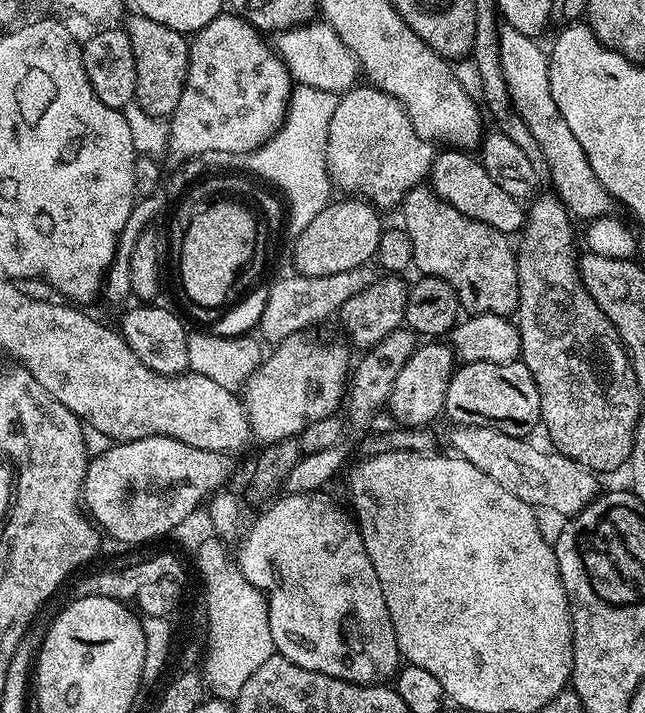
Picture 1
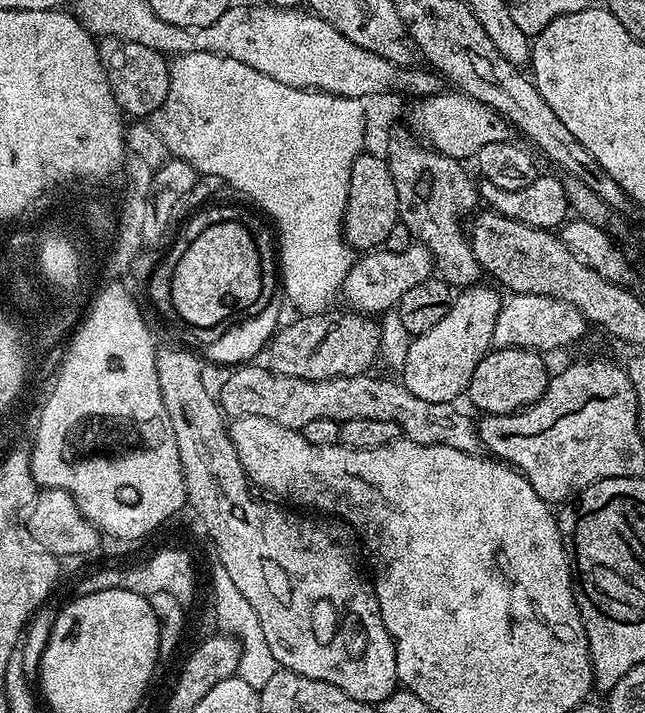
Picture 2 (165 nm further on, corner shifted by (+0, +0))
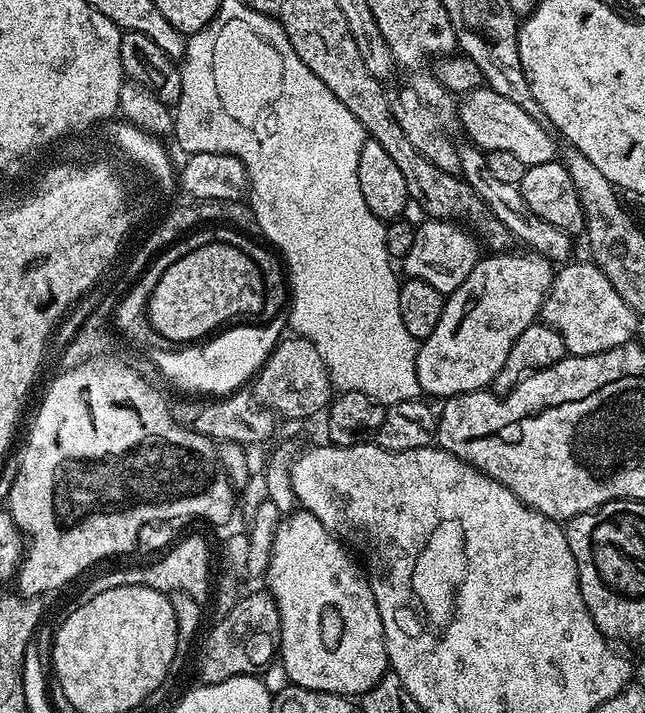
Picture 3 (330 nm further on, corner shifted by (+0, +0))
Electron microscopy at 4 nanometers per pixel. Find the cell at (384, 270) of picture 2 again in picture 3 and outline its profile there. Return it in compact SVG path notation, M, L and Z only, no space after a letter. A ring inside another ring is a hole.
M428 218L423 222L424 225L415 229L414 244L402 259L402 265L411 279L430 282L434 290L451 294L466 282L470 270L474 270L477 260L481 259L481 245L467 228L451 220Z

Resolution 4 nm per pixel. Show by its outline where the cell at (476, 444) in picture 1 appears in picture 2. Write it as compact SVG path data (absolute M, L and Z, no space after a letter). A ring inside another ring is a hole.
M249 362L233 367L226 378L226 386L222 386L218 403L228 418L238 416L257 416L270 418L270 422L278 422L278 426L302 430L306 422L315 422L318 418L331 420L353 420L354 418L374 418L378 422L394 422L401 430L403 439L413 440L422 446L450 446L454 450L476 452L481 447L478 424L471 420L455 403L426 402L426 398L418 398L418 394L410 394L399 379L383 380L380 376L365 374L363 376L339 376L329 380L307 380L306 378L286 378L286 374L273 372L263 363Z

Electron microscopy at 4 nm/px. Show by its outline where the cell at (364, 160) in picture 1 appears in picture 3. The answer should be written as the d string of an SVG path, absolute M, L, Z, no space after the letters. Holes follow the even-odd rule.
M487 86L474 89L459 101L458 124L461 129L464 127L464 132L468 135L465 137L486 153L506 150L526 166L539 166L557 159L557 137L549 129L542 127L540 121L531 117L522 106L516 106Z

